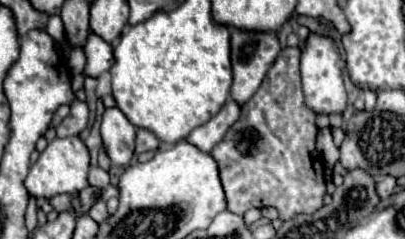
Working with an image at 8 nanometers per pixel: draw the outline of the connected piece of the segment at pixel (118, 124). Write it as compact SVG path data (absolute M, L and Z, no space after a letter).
M109 107L103 111L101 137L113 165L129 165L135 149L135 131L135 125L131 125L119 107Z

